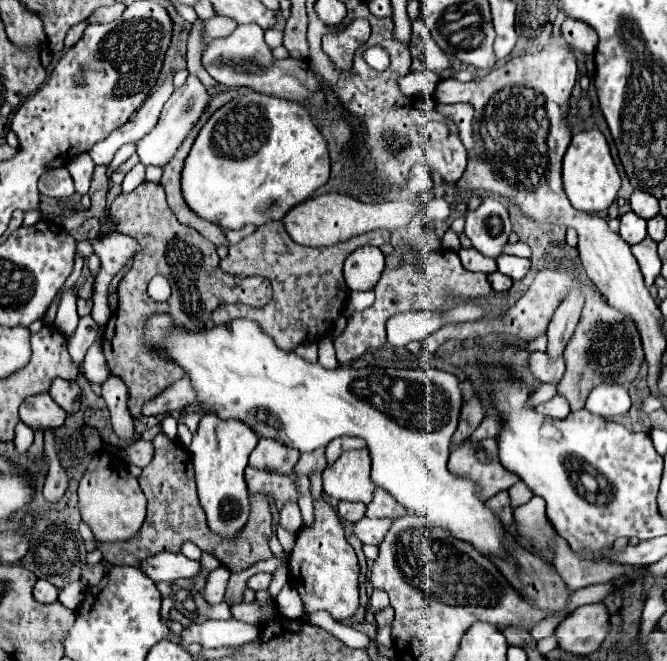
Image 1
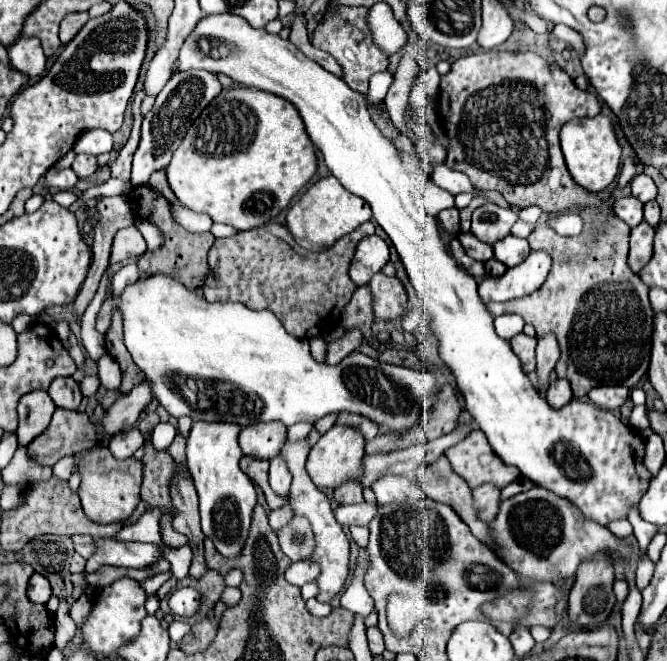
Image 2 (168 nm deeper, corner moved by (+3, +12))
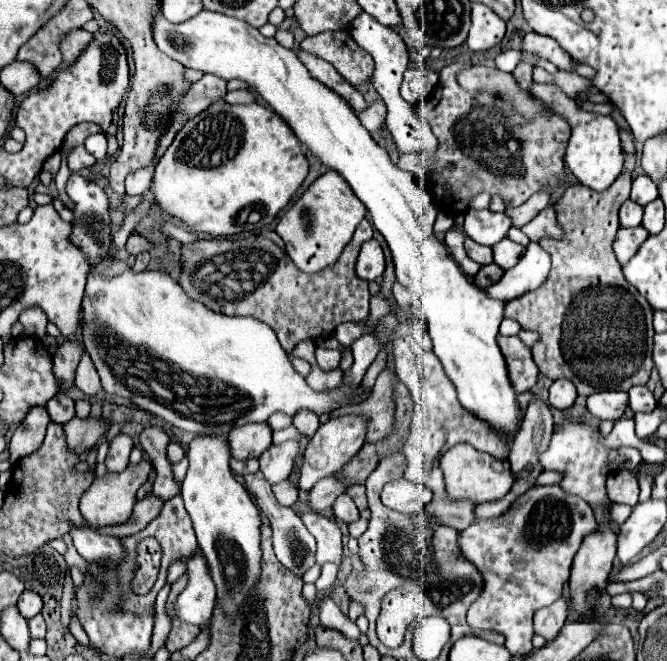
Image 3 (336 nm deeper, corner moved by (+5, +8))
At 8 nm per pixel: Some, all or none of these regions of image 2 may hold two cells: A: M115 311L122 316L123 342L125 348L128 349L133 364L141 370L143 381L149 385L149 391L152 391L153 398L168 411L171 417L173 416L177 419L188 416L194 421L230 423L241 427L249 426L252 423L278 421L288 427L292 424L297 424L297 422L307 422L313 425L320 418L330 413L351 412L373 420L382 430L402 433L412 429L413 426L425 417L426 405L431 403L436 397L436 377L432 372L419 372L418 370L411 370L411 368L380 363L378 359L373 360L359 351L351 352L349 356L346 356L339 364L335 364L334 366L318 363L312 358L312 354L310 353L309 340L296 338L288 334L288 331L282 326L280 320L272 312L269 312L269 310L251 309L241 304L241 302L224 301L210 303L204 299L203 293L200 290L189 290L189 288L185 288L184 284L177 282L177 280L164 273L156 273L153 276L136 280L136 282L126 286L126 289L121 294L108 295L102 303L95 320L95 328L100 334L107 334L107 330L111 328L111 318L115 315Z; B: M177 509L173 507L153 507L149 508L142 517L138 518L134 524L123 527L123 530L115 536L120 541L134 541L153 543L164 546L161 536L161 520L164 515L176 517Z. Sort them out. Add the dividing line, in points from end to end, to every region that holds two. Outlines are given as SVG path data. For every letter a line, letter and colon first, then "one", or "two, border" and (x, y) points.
A: one
B: one

